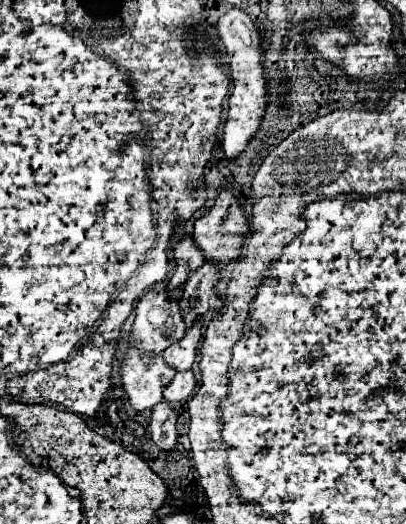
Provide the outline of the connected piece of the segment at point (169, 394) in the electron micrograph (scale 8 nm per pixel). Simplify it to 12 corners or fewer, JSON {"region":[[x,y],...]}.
{"region":[[192,369],[178,371],[164,389],[166,401],[184,401],[196,389]]}

